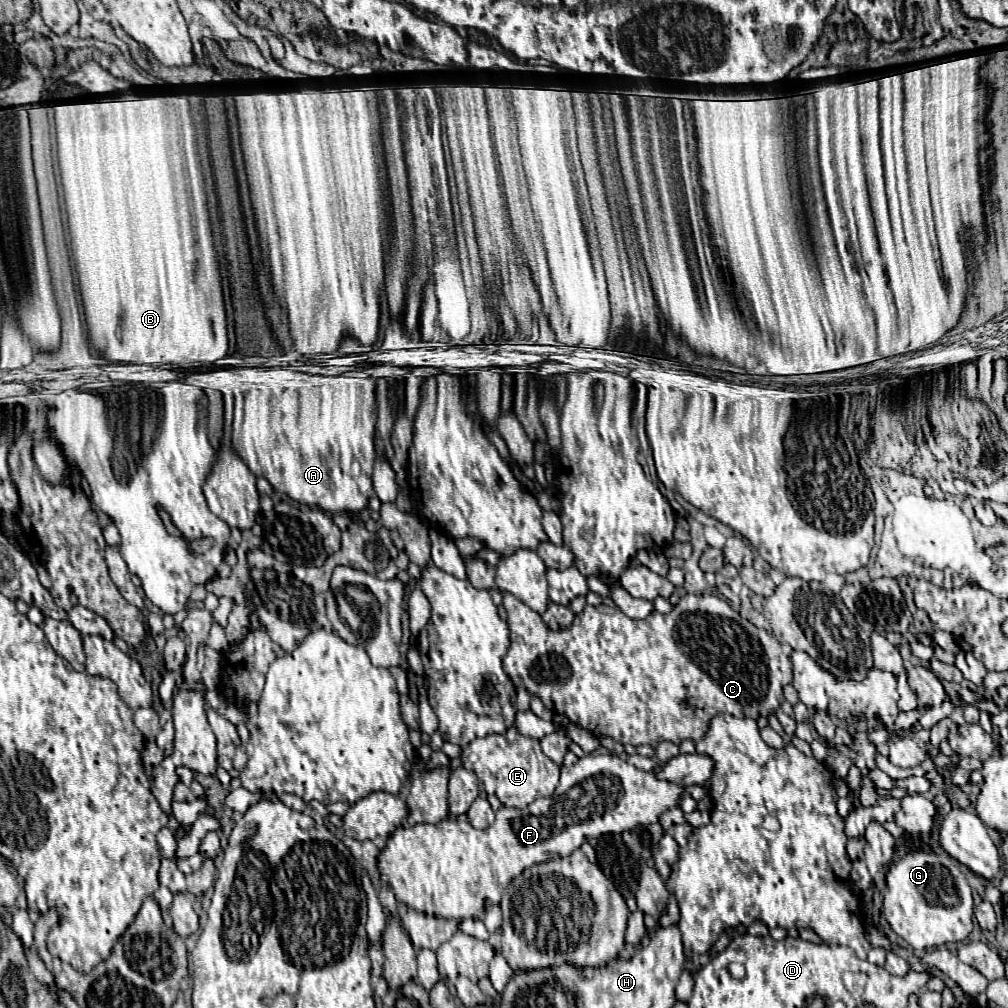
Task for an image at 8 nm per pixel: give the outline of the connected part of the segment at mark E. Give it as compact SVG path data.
M517 727L507 729L507 733L503 735L491 735L473 741L467 749L463 749L461 761L465 769L475 771L485 789L493 791L505 807L515 807L515 809L525 809L537 797L551 797L559 783L559 771L561 771L561 767L555 761L545 757L539 739L521 735Z

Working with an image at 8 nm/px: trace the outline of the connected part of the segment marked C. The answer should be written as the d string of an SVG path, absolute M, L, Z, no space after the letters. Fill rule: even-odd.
M503 593L503 607L507 609L507 625L511 629L511 647L503 659L503 667L509 671L515 663L519 679L513 681L521 683L541 701L545 687L551 687L551 693L555 691L561 697L561 701L555 697L553 705L573 723L597 737L611 737L623 745L649 745L655 749L661 741L675 745L683 739L699 741L709 731L711 719L719 713L751 719L759 715L769 717L779 709L783 683L793 679L793 665L783 653L781 643L765 629L757 629L743 619L725 599L715 595L685 595L671 613L661 615L653 611L651 617L639 621L629 619L617 607L587 605L575 615L573 637L571 627L551 631L539 613L511 593Z

